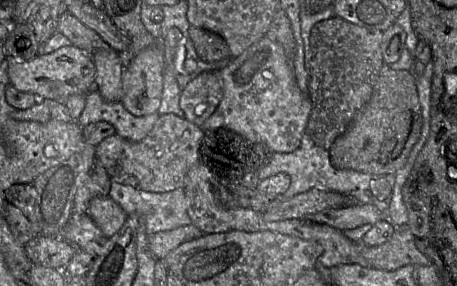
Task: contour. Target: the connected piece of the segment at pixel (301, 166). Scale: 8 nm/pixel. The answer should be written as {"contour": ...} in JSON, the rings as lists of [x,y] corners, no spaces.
{"contour":[[[306,135],[303,136],[298,149],[291,153],[272,153],[270,161],[260,168],[252,176],[248,176],[246,184],[241,184],[246,188],[256,188],[256,185],[278,173],[285,173],[290,178],[290,185],[286,192],[282,194],[283,201],[316,188],[321,190],[331,190],[348,196],[355,202],[375,205],[382,213],[387,213],[392,191],[395,183],[394,174],[367,174],[352,169],[336,169],[329,162],[328,151],[316,146]]]}

